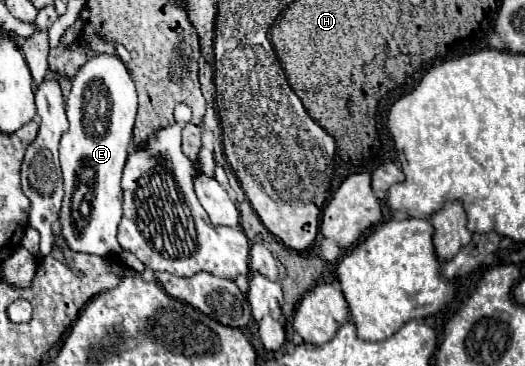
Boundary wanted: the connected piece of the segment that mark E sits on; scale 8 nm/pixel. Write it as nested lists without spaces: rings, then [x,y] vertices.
[[[101,54],[95,56],[93,60],[87,60],[73,78],[73,88],[67,100],[69,130],[67,134],[63,134],[59,144],[59,160],[65,188],[63,206],[59,212],[61,238],[73,252],[97,254],[103,258],[121,254],[121,246],[117,244],[115,238],[117,224],[121,220],[121,172],[131,148],[135,114],[137,114],[137,92],[123,62],[111,54]]]

